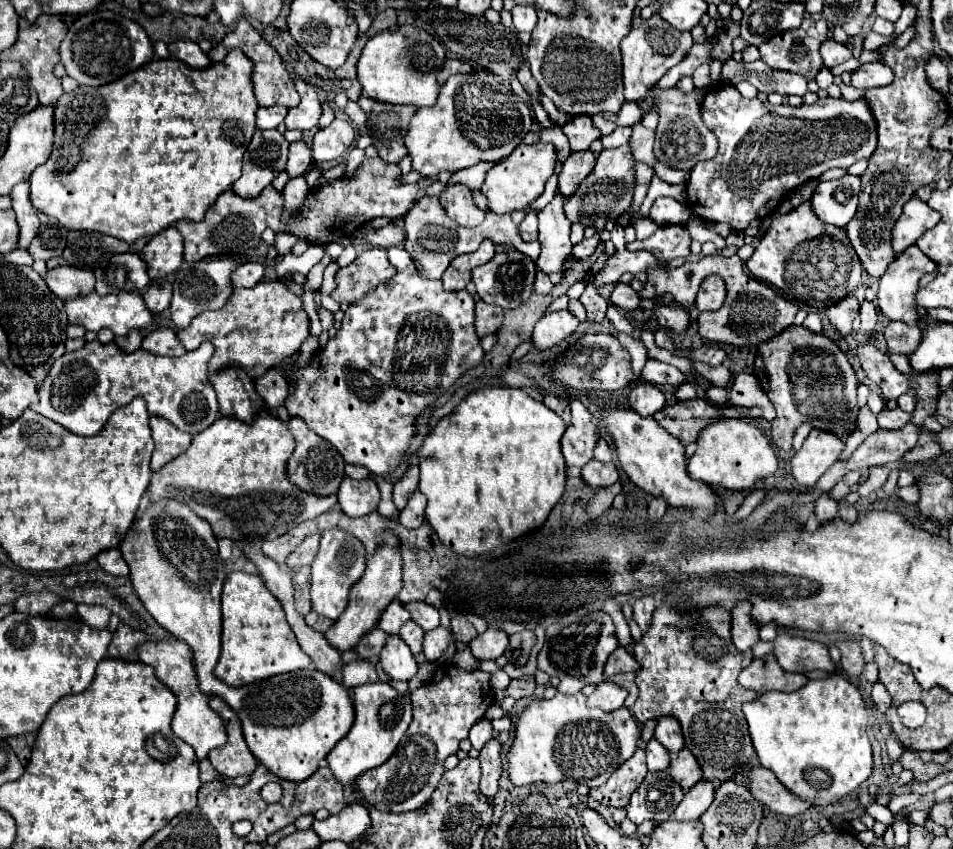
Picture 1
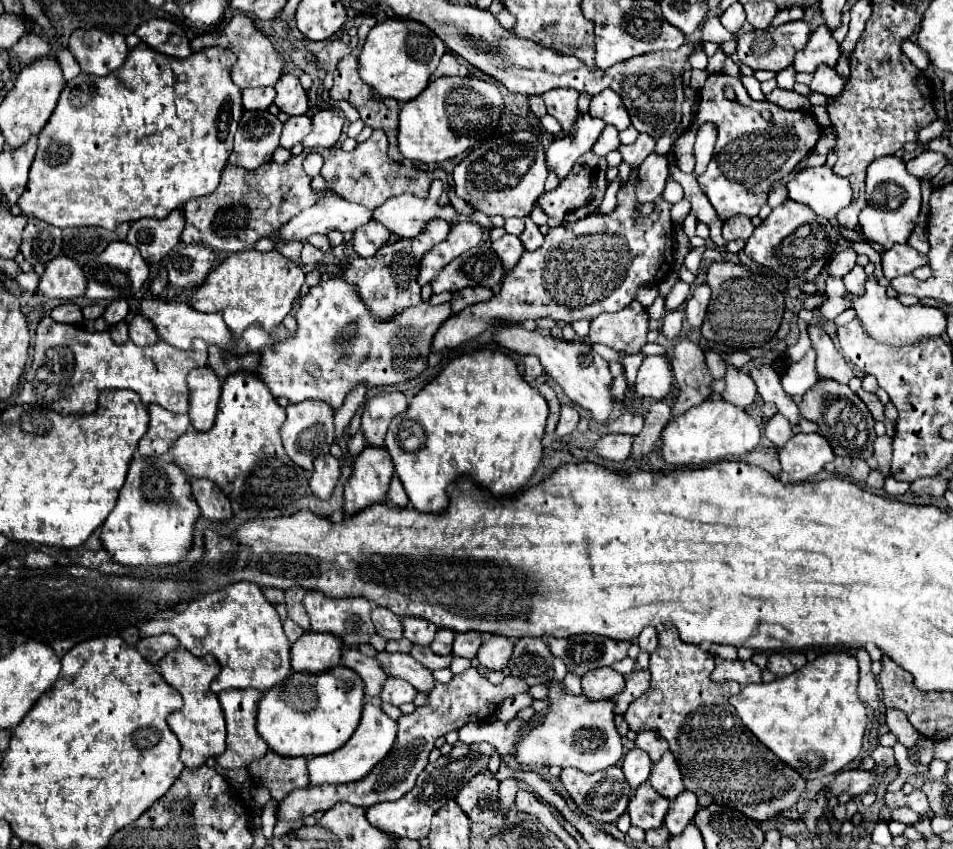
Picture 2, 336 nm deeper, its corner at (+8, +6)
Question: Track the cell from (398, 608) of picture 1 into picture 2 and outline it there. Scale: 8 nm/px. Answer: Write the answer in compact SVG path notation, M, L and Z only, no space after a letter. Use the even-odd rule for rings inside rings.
M375 608L371 612L371 620L375 624L375 630L379 636L383 638L401 638L403 634L403 626L401 626L401 620L399 616L395 616L389 608Z

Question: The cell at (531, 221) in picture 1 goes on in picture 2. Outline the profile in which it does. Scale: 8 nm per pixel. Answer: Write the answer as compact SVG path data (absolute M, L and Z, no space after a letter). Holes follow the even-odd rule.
M505 234L503 238L495 240L495 242L493 242L493 250L495 250L497 256L503 260L505 272L509 272L509 270L515 266L515 262L519 262L521 254L525 252L525 248L523 248L519 236L513 236L513 234Z

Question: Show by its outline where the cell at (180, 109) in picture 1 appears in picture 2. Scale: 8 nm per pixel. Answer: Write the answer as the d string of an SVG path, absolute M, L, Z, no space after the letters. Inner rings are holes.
M139 44L133 48L123 64L123 68L107 74L107 76L77 76L69 80L61 92L61 98L57 102L55 112L51 114L51 120L47 122L47 128L39 134L39 148L35 154L35 160L29 170L29 182L19 198L19 208L25 216L35 216L39 220L47 220L47 224L53 224L58 228L67 226L101 226L107 230L115 230L123 222L135 222L141 218L165 218L169 212L181 208L185 202L207 196L215 192L221 180L221 170L227 164L227 158L233 148L233 136L235 128L239 124L239 116L243 114L241 106L241 90L235 88L231 80L231 68L237 62L237 56L227 48L205 48L201 52L191 54L187 60L175 60L173 56L163 56L161 52L155 52L153 48L147 48L147 44Z

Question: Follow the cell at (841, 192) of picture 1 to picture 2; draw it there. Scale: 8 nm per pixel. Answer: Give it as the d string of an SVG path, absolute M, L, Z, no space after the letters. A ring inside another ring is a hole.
M829 166L805 168L787 182L789 198L809 206L817 216L835 218L851 204L853 190L847 178L837 176Z

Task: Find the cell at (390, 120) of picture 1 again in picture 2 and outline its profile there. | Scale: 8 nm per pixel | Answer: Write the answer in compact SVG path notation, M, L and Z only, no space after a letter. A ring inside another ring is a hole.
M353 54L345 56L345 58L339 62L339 66L337 66L333 78L335 78L335 84L333 84L333 88L329 90L331 98L333 98L333 100L349 100L349 102L357 108L361 120L363 120L367 126L385 130L385 134L387 134L387 138L389 138L389 156L391 156L391 160L403 162L403 156L401 156L401 152L399 152L399 148L397 148L397 134L399 134L399 104L397 104L397 100L391 100L391 98L381 100L381 98L375 94L375 90L373 90L369 84L365 84L365 82L361 80L359 70L357 70L357 56L353 56Z

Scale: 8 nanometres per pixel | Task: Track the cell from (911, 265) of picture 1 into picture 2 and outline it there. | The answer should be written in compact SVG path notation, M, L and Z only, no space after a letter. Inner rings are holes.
M895 244L891 250L887 250L881 256L881 266L883 266L883 276L887 280L893 280L903 274L911 274L915 268L925 266L929 260L927 256L919 254L915 248L909 244Z

